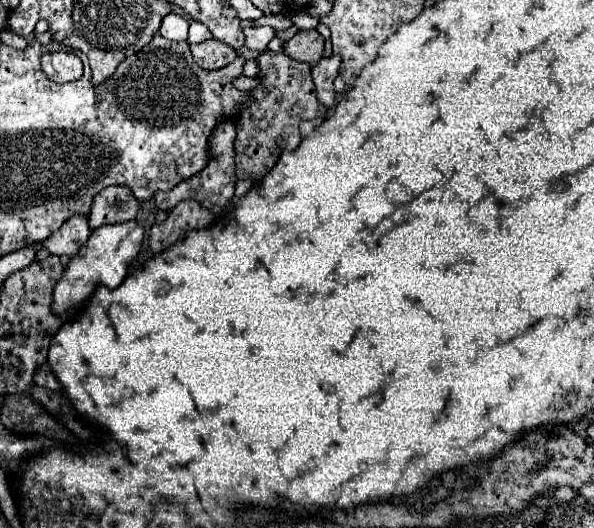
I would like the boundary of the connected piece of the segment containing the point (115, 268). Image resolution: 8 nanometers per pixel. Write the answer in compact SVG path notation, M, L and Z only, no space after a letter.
M137 220L115 226L101 226L93 230L81 252L71 258L71 262L65 266L65 272L61 274L61 280L57 280L57 284L53 286L53 314L61 316L63 312L67 312L67 308L81 304L85 298L91 296L91 292L99 282L105 284L107 288L117 288L127 274L129 262L141 250L143 234L145 234L143 224Z

